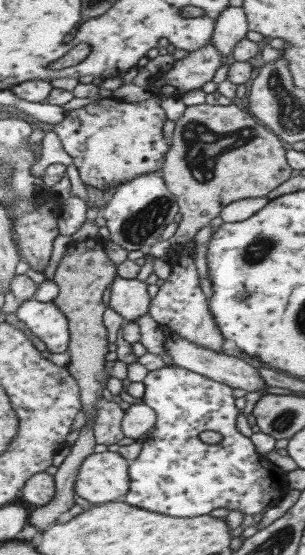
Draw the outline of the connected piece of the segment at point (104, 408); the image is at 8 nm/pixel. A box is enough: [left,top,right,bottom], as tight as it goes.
[93,396,124,446]

